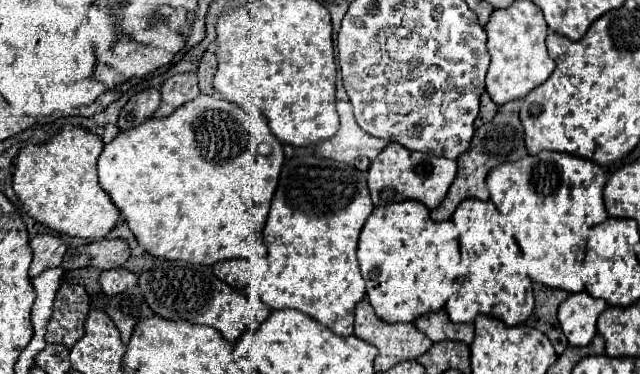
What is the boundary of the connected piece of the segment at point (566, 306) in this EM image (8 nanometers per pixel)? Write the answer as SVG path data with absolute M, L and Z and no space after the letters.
M586 291L572 293L558 309L560 327L570 345L584 347L596 335L596 319L606 309L604 299L592 299Z

